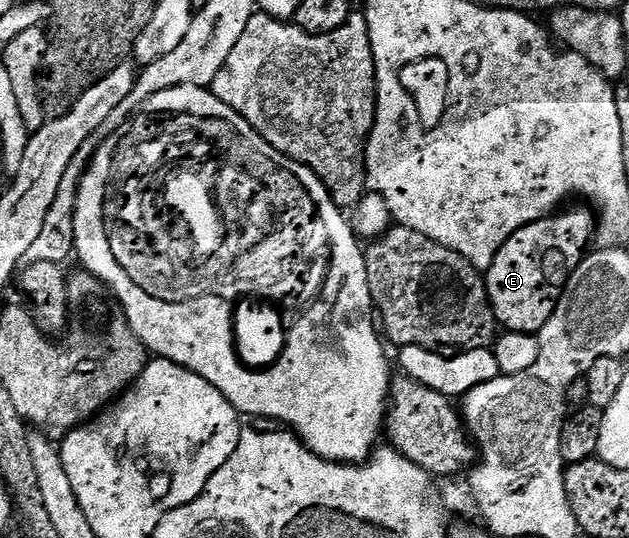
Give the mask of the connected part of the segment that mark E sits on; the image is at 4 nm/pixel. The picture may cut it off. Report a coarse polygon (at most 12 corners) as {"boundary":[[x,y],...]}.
{"boundary":[[591,210],[518,229],[486,282],[496,322],[550,321],[596,233]]}

